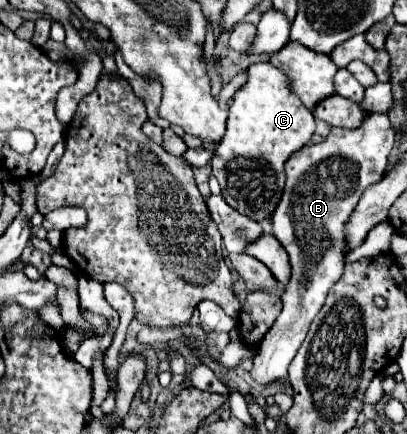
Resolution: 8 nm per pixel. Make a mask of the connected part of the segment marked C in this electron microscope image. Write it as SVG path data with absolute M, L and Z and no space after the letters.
M268 62L252 64L248 68L248 82L232 98L232 104L228 110L228 130L212 158L212 174L218 178L218 182L222 186L222 198L234 210L238 210L240 214L244 214L256 222L270 218L284 192L286 160L296 150L302 150L310 142L312 134L314 134L314 116L300 102L300 98L296 98L296 94L292 94L286 74Z

